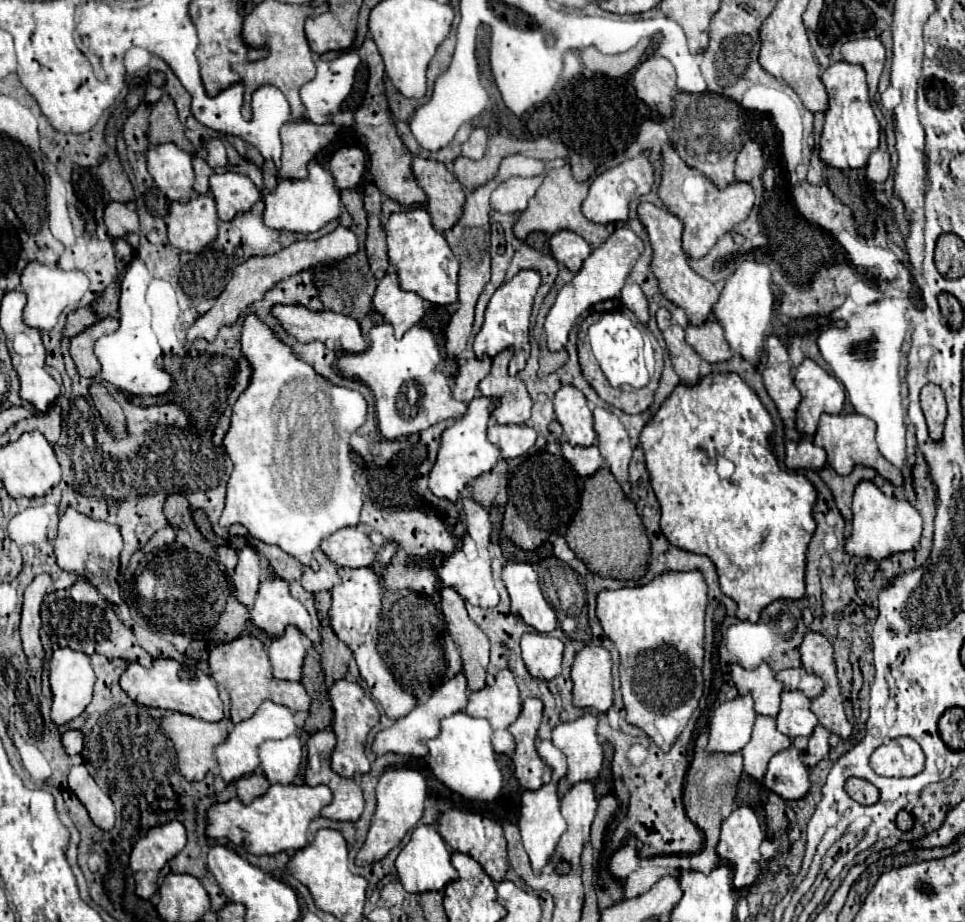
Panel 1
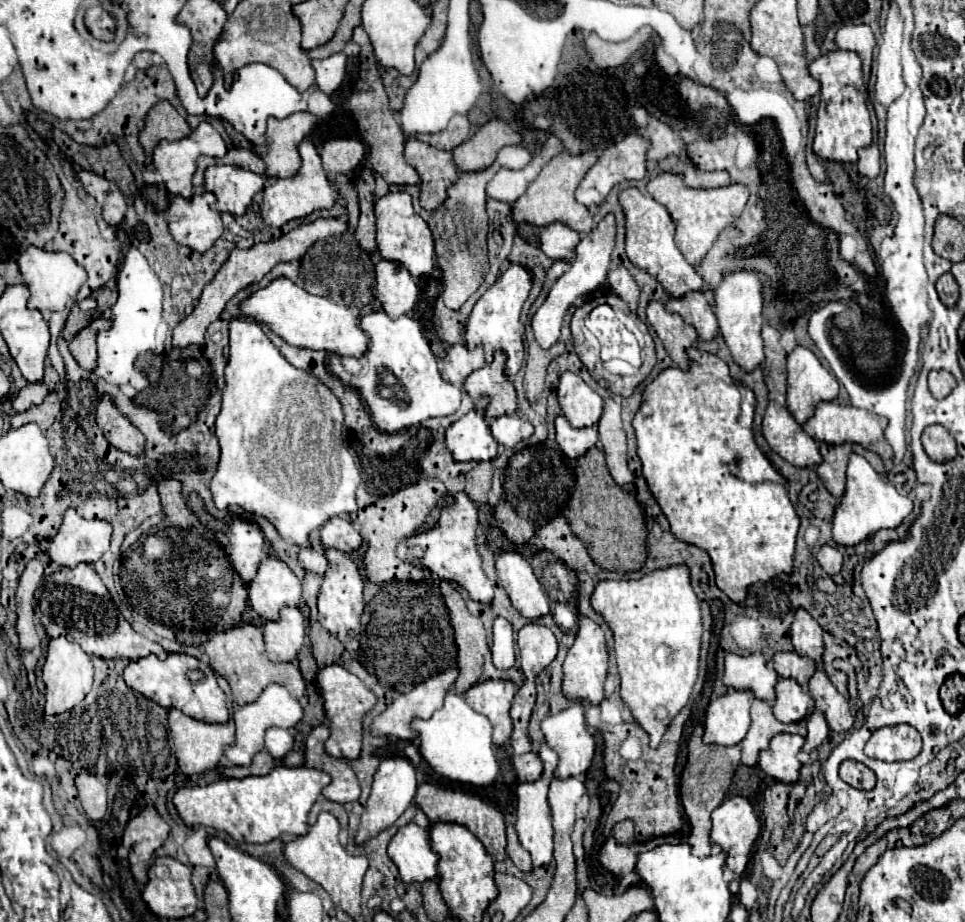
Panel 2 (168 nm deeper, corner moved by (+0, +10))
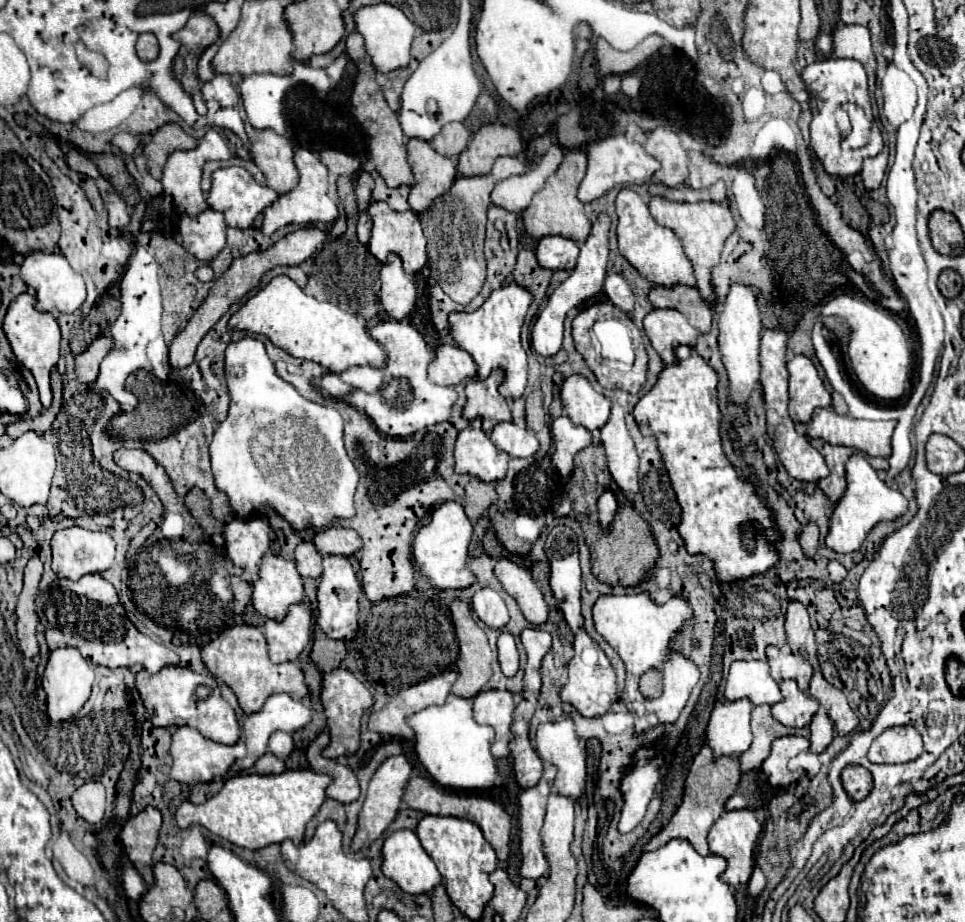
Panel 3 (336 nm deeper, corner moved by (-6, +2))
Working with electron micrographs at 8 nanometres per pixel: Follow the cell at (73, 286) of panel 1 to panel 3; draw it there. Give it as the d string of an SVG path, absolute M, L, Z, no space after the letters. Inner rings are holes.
M45 251L29 253L21 265L21 279L29 287L35 287L39 311L47 311L53 315L73 313L85 301L85 281L83 281L83 277L79 277L79 273L75 273L71 269L71 265L67 263L67 259L63 255L45 253Z

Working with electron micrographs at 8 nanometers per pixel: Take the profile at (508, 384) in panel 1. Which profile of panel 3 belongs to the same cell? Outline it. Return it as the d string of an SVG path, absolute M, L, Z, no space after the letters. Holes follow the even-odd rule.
M501 369L493 371L487 379L483 381L467 381L465 385L465 395L467 403L463 407L463 417L473 421L477 417L483 419L483 431L489 435L491 429L501 423L511 419L509 405L505 397L497 391L499 385L503 383L505 373Z

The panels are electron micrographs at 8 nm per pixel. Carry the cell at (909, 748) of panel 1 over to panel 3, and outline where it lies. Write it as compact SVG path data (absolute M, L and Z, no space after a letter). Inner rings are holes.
M911 725L885 729L869 747L871 763L907 763L923 751L921 735Z

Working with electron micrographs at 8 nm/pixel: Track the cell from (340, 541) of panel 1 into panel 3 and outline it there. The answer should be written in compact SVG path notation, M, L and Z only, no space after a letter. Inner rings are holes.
M331 525L329 529L323 529L315 533L313 545L321 555L355 555L361 549L361 537L353 529L345 529L341 525Z

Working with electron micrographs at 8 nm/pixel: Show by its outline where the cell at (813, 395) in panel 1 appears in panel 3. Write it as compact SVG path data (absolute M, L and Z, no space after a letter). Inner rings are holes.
M795 355L787 363L789 371L789 417L795 423L809 423L811 413L817 407L831 405L831 393L823 385L813 361L803 355Z

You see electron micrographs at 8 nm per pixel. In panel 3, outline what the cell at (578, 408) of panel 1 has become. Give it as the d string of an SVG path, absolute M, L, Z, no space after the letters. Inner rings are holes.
M569 375L563 381L561 401L569 419L587 431L601 429L609 419L611 399L597 393L583 375Z

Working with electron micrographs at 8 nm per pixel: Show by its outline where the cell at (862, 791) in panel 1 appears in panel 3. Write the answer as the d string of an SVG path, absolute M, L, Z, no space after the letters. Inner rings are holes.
M857 765L845 767L843 773L841 773L841 781L843 781L845 793L853 801L865 799L871 793L871 789L873 789L873 777L871 777L871 773L867 773L867 769L857 767Z

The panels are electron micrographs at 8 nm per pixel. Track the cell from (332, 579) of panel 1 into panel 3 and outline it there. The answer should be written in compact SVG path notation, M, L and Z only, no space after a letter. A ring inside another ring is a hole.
M301 541L295 549L295 565L297 565L297 571L301 573L301 577L313 577L313 579L319 579L321 573L323 573L323 567L321 567L321 553L313 547L311 541Z

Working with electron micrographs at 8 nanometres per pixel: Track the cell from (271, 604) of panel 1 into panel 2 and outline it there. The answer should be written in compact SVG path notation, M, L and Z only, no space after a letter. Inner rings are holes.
M267 557L249 585L249 603L263 617L277 621L283 607L301 607L301 581L281 559Z

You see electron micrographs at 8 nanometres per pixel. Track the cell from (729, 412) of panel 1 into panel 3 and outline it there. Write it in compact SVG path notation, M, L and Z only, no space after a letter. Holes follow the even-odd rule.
M693 353L687 359L681 359L673 365L665 365L659 373L659 379L651 391L647 391L635 405L633 415L639 425L639 431L643 435L653 435L659 441L659 451L663 453L663 461L667 465L667 473L671 479L671 485L677 493L679 505L683 505L683 521L679 525L679 533L685 539L689 553L703 553L715 563L717 581L731 583L735 579L747 579L755 573L765 573L769 567L773 567L779 557L773 545L765 541L765 531L773 527L771 513L765 507L763 499L757 495L755 485L743 481L737 471L731 467L727 457L721 449L721 437L719 437L719 407L717 407L717 373L697 355ZM743 523L757 523L759 531L755 533L757 547L755 553L749 553L743 547L739 525Z

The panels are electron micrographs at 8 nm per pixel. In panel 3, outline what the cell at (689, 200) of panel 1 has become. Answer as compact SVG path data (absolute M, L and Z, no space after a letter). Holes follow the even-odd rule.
M651 197L649 201L649 209L653 219L675 231L675 235L681 239L685 255L689 257L693 269L695 269L695 279L697 279L697 289L701 293L701 297L713 305L713 287L711 287L711 271L713 267L719 263L719 255L723 251L723 243L725 239L733 233L735 223L733 223L733 215L729 211L729 205L719 205L719 203L711 203L711 201L701 201L701 203L673 203L667 201L663 197Z

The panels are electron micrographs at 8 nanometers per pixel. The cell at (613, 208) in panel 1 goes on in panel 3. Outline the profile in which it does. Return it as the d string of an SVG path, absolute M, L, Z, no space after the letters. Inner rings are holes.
M607 135L597 141L589 141L587 145L581 147L581 151L587 155L589 165L587 165L587 175L579 185L579 201L581 203L591 203L593 199L601 197L605 191L609 191L615 185L643 185L649 183L653 173L659 169L659 161L651 157L643 145L637 141L627 141L625 135Z

